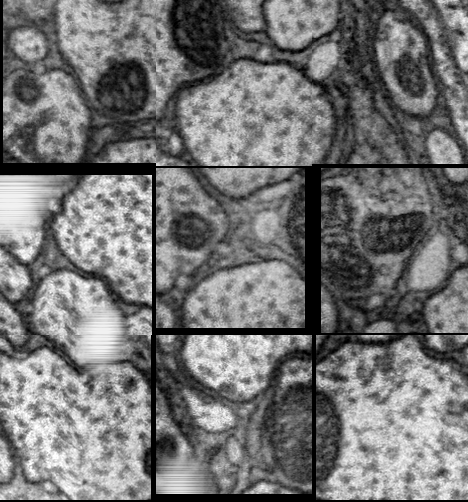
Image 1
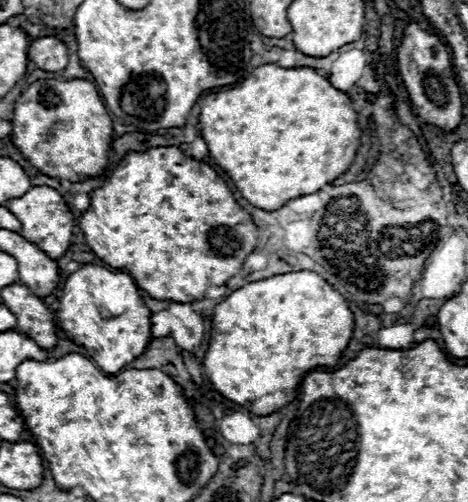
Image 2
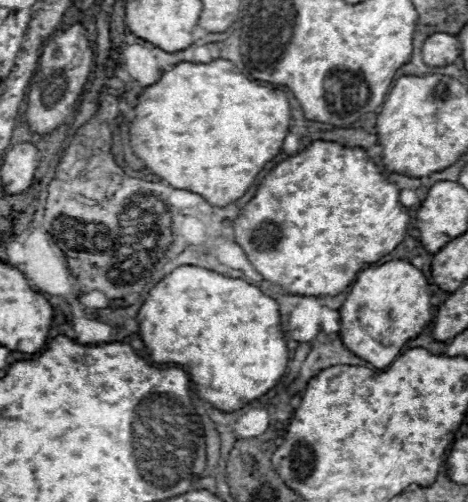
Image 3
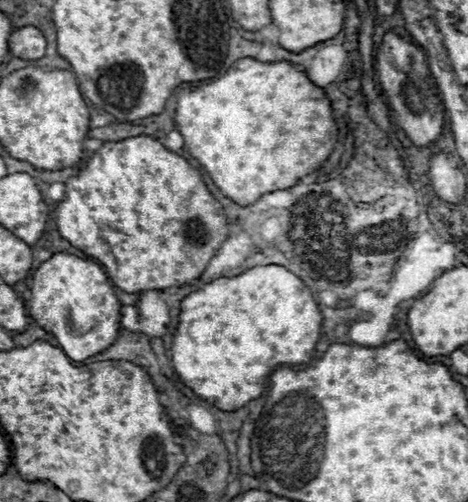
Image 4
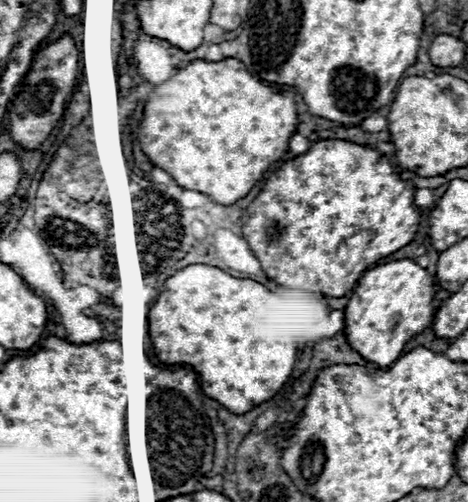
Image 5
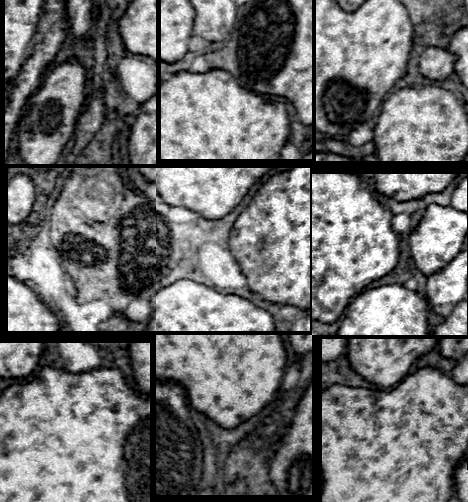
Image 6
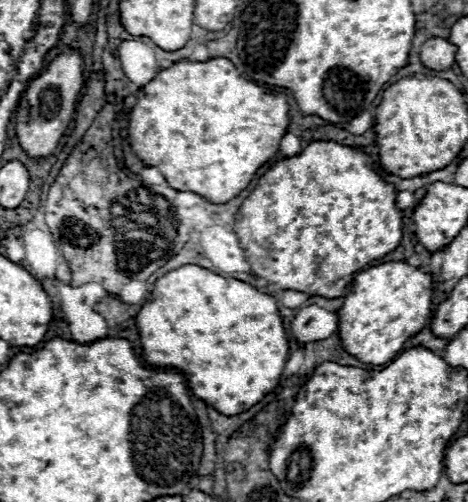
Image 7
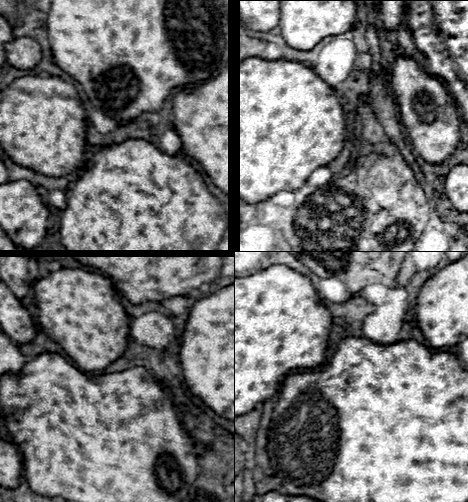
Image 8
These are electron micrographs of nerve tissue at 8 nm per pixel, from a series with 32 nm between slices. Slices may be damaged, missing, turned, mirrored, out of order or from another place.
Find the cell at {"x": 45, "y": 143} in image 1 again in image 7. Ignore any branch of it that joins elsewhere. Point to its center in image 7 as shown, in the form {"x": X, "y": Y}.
{"x": 421, "y": 124}

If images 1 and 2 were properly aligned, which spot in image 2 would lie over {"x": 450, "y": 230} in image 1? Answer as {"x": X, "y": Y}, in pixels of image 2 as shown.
{"x": 464, "y": 236}

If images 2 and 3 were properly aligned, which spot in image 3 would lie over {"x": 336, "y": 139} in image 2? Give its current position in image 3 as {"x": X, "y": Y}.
{"x": 154, "y": 135}

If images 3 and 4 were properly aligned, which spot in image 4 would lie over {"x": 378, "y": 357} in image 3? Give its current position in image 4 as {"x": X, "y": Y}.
{"x": 80, "y": 351}

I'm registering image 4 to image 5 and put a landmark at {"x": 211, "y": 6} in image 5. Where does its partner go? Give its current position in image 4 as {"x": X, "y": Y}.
{"x": 271, "y": 7}

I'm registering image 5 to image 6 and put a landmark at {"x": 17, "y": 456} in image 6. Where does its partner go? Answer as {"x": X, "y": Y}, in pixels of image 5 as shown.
{"x": 20, "y": 426}

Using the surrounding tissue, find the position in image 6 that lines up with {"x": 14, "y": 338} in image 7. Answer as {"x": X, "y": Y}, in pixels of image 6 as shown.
{"x": 6, "y": 368}

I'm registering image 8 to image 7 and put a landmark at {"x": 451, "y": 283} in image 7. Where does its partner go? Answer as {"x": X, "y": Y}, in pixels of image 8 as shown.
{"x": 16, "y": 289}

